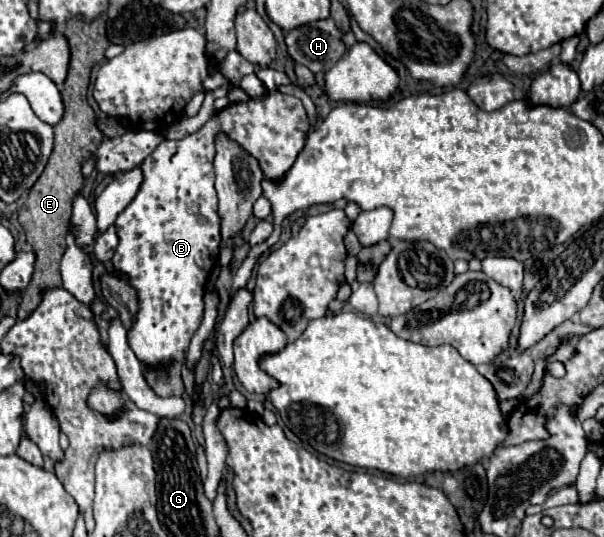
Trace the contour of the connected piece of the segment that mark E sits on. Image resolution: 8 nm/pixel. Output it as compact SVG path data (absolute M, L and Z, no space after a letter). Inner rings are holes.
M106 17L102 23L66 23L64 37L70 45L70 67L64 87L60 89L64 101L64 117L54 127L54 151L44 169L44 175L36 181L36 187L28 193L24 205L18 211L18 221L26 231L26 239L36 253L36 271L32 275L30 285L22 293L22 301L18 305L18 319L26 319L40 303L40 295L46 289L60 287L60 259L64 255L64 237L68 231L68 223L72 217L72 197L80 191L84 177L82 165L92 157L92 153L102 143L102 131L96 125L94 109L88 103L88 85L92 67L104 61L104 51L108 47L106 37Z

